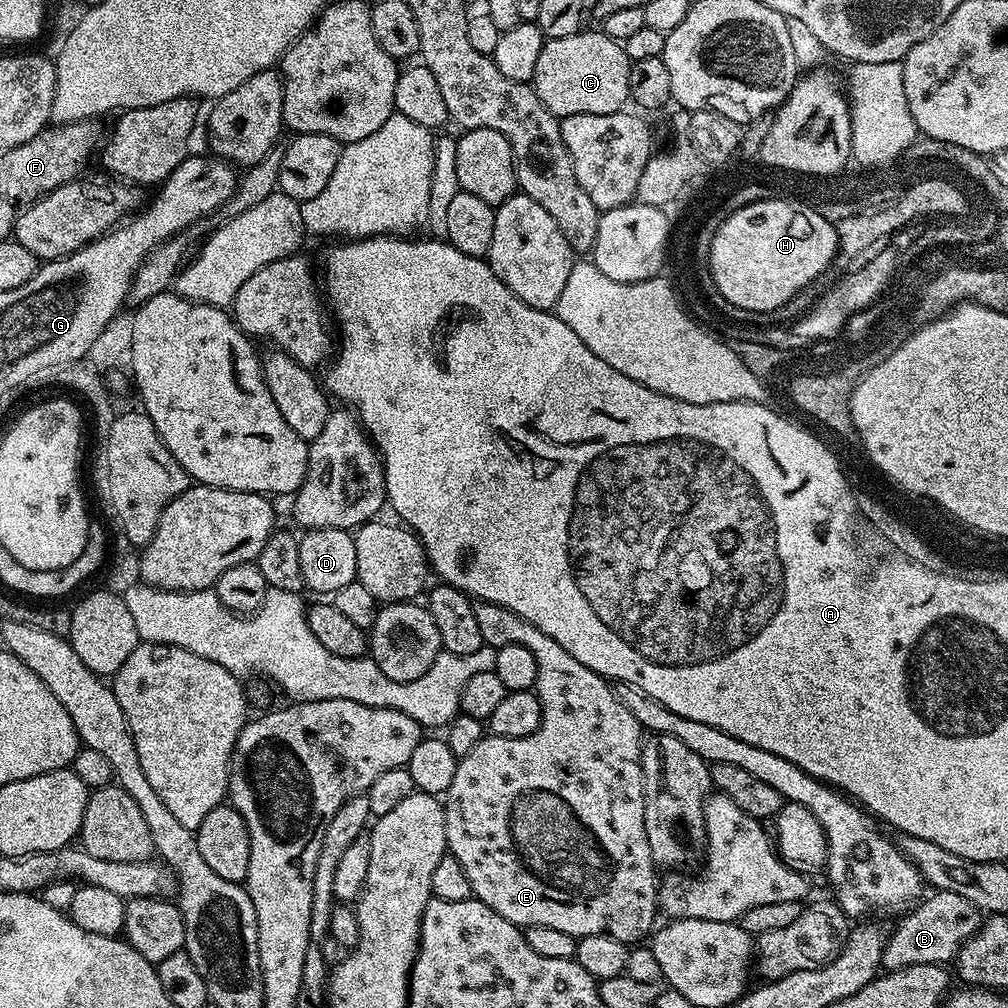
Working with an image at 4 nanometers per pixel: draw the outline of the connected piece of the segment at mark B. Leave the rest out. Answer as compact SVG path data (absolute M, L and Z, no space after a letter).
M933 891L928 896L925 895L911 910L903 913L899 917L900 925L893 932L887 933L884 949L882 950L882 965L887 971L893 972L906 966L918 966L919 964L943 964L955 961L958 950L980 929L982 923L981 909L976 908L966 898L959 894Z

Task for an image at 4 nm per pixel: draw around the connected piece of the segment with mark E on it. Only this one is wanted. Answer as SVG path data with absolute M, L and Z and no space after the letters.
M477 600L474 603L474 618L478 622L478 631L482 633L485 645L521 644L526 646L526 650L530 650L530 654L534 654L534 662L538 662L538 678L534 691L540 700L540 725L534 730L534 734L526 734L522 738L502 738L486 734L480 739L478 746L470 750L470 754L457 759L454 782L450 782L442 797L447 851L462 866L472 887L472 896L490 906L490 910L502 914L502 918L506 918L511 924L551 926L553 930L562 930L577 938L604 932L629 946L639 945L643 941L640 939L644 935L647 937L657 923L656 872L658 873L658 866L650 854L650 842L646 842L644 780L640 765L642 729L639 722L634 718L634 714L630 714L630 710L626 710L615 687L609 681L590 670L590 666L582 666L582 662L578 662L574 654L562 650L562 646L558 646L558 642L554 642L550 634L542 634L538 626L526 622L526 618L514 614L514 610L506 610L506 606L498 606L494 602Z

